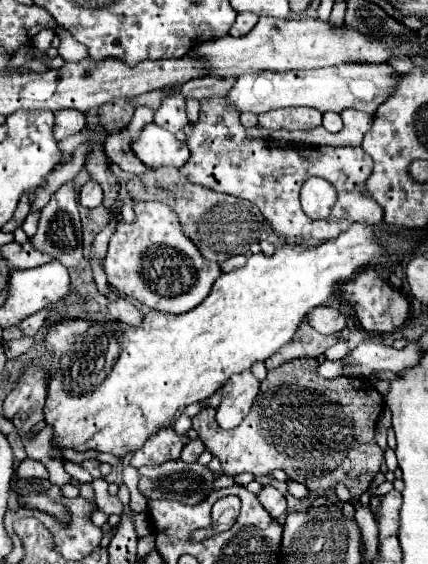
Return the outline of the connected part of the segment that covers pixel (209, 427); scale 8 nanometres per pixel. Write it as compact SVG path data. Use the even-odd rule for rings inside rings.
M299 360L287 362L285 366L267 372L267 378L261 382L259 396L255 398L251 412L243 418L243 422L233 430L219 428L215 420L215 408L203 408L193 418L193 428L199 438L205 440L205 448L221 460L221 470L227 476L237 476L243 472L251 472L255 476L267 476L275 468L287 472L289 480L307 486L309 492L317 492L329 496L335 492L337 484L345 484L353 496L353 502L367 490L363 488L363 480L357 474L375 476L383 462L383 450L375 442L375 424L379 414L383 412L385 400L371 386L371 382L361 378L333 378L325 380L315 374L315 360Z

